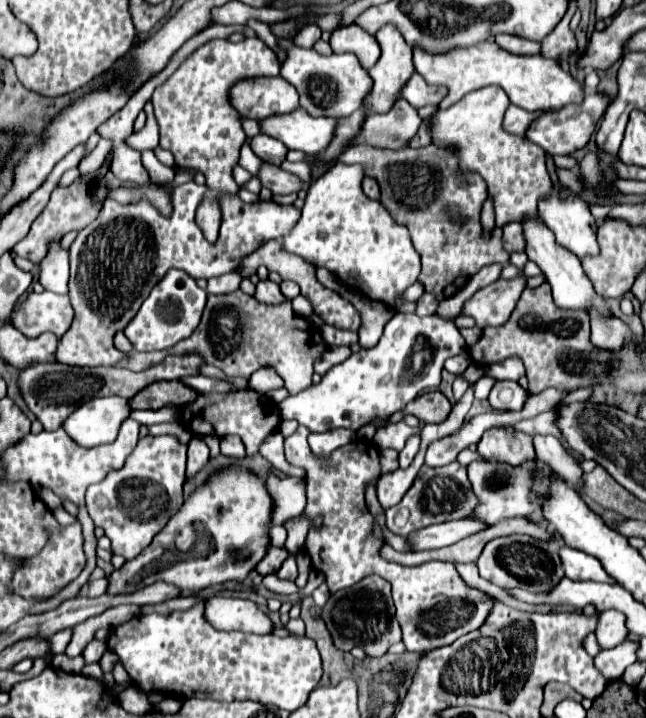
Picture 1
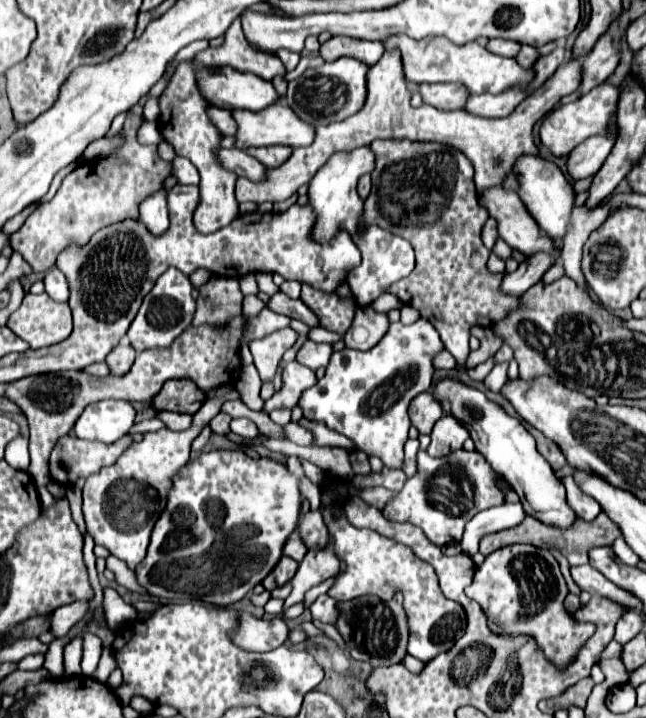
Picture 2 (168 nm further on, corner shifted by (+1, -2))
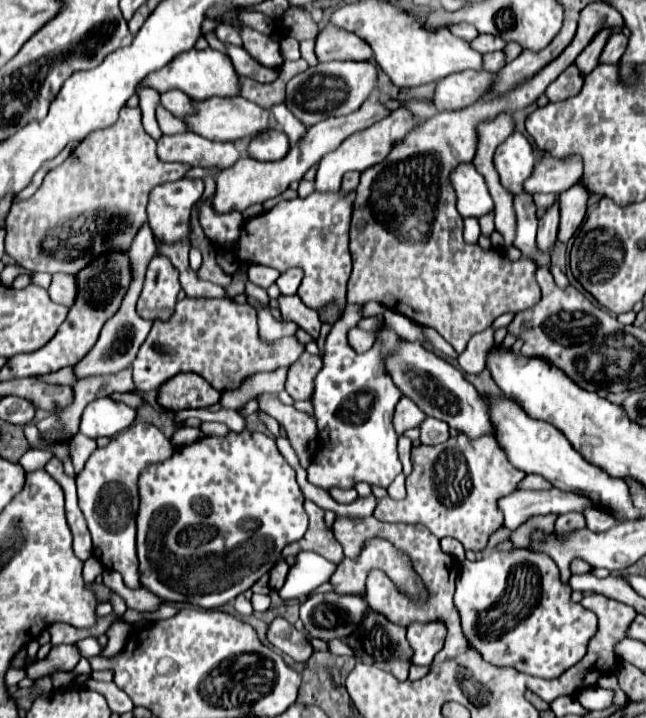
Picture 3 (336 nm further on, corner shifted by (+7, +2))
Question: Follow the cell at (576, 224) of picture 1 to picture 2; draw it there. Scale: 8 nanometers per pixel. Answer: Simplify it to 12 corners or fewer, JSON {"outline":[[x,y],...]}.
{"outline":[[515,161],[519,199],[551,239],[563,239],[573,187],[551,161]]}

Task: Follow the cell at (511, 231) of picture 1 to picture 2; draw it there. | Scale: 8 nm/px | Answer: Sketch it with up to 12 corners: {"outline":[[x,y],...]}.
{"outline":[[495,219],[483,225],[483,245],[493,249],[499,233]]}

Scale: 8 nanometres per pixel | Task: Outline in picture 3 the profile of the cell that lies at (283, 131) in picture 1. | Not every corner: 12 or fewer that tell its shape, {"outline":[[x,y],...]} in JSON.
{"outline":[[243,97],[193,103],[185,123],[209,141],[241,141],[271,127]]}

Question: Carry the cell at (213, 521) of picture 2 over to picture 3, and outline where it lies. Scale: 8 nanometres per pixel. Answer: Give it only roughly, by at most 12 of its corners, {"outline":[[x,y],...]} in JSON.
{"outline":[[263,433],[139,479],[141,585],[215,609],[307,531]]}

